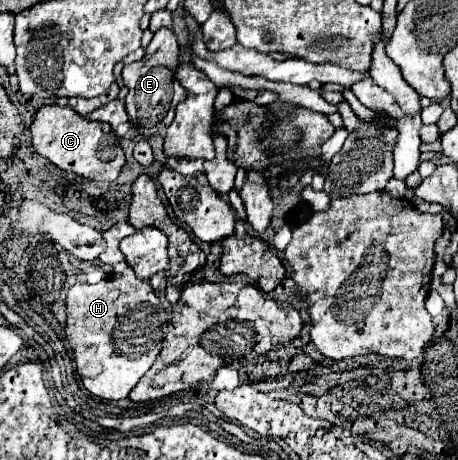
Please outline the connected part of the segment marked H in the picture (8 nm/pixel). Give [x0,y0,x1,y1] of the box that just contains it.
[65,267,169,399]

